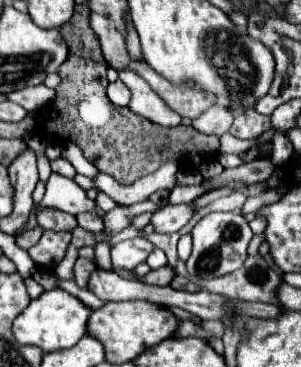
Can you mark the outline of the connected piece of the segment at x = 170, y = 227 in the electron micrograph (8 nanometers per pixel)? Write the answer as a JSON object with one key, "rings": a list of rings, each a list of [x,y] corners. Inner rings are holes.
{"rings":[[[193,203],[181,205],[165,205],[153,213],[151,223],[155,225],[157,233],[175,233],[179,231],[191,217],[195,215]]]}

